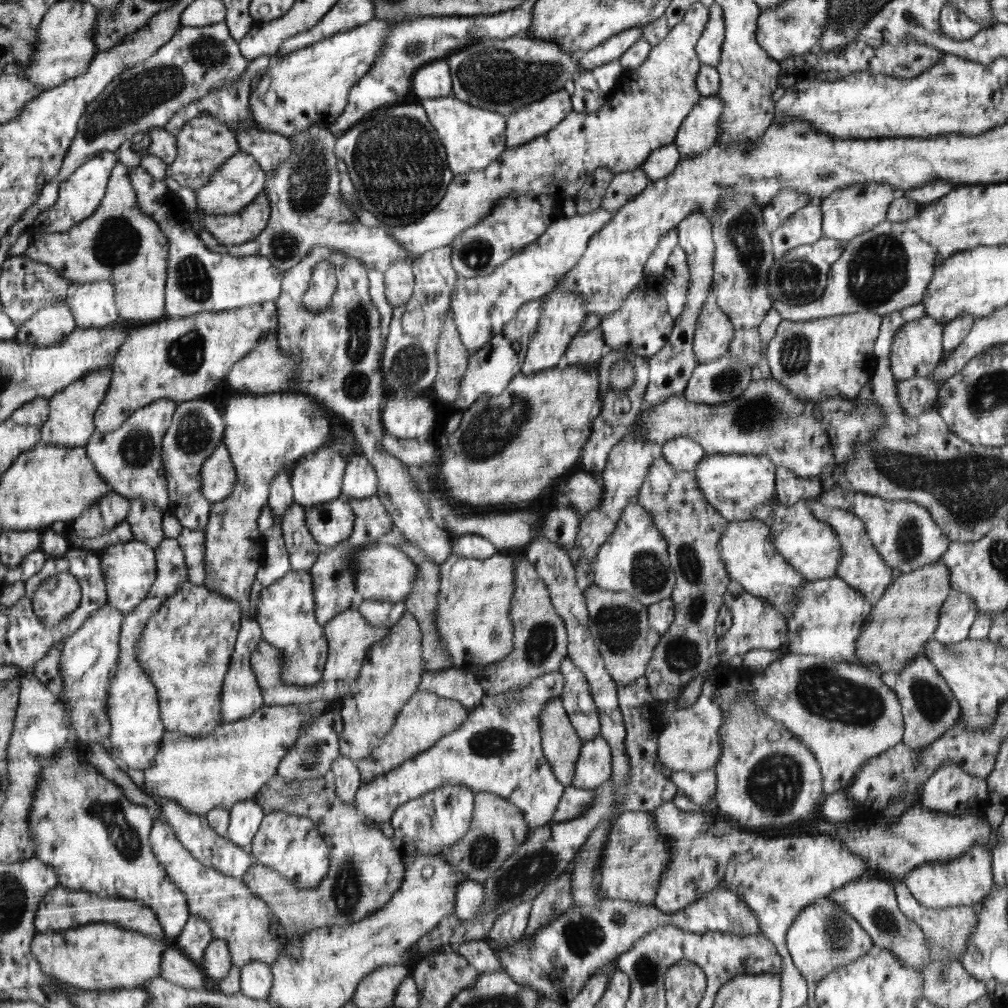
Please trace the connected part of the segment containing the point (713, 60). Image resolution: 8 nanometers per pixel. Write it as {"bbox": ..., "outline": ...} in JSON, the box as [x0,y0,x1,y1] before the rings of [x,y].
{"bbox":[694,2,723,67],"outline":[[[714,2],[708,7],[706,23],[694,46],[694,51],[700,65],[706,64],[707,66],[715,67],[719,62],[723,33],[722,10]]]}

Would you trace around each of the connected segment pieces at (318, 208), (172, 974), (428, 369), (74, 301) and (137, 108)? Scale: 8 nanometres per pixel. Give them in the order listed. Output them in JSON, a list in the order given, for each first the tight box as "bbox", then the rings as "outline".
[{"bbox":[197,125,413,274],"outline":[[[311,125],[287,139],[292,151],[276,166],[274,173],[266,176],[267,184],[263,188],[265,195],[271,196],[271,217],[267,228],[252,240],[228,247],[217,244],[209,232],[201,230],[197,236],[207,250],[235,258],[269,258],[272,266],[279,269],[281,274],[299,265],[316,248],[327,248],[329,252],[339,252],[345,258],[355,258],[363,264],[366,274],[370,269],[383,273],[395,260],[413,259],[409,252],[399,246],[399,242],[386,233],[386,228],[381,228],[379,224],[363,226],[339,202],[339,172],[333,156],[333,144],[336,144],[336,140],[327,127]]]},{"bbox":[160,946,204,989],"outline":[[[171,946],[160,960],[160,977],[177,986],[204,989],[201,966]]]},{"bbox":[380,245,458,399],"outline":[[[449,245],[421,254],[412,262],[412,273],[415,275],[412,294],[401,308],[393,308],[389,334],[382,347],[380,369],[388,398],[403,390],[407,398],[412,399],[434,382],[437,370],[436,344],[445,315],[450,310],[450,294],[458,277],[449,262]]]},{"bbox":[67,282,119,328],"outline":[[[85,282],[72,288],[67,304],[76,328],[103,328],[119,318],[115,287],[110,282]]]},{"bbox":[5,21,252,240],"outline":[[[224,21],[204,27],[180,27],[175,34],[163,46],[160,46],[155,53],[139,65],[125,69],[118,74],[117,78],[91,102],[84,110],[83,116],[77,123],[76,136],[72,138],[68,152],[65,153],[63,164],[60,166],[60,173],[51,181],[45,183],[41,190],[40,197],[29,209],[17,219],[5,236],[12,240],[21,236],[26,229],[33,224],[33,220],[45,212],[49,206],[55,203],[58,194],[59,182],[67,178],[75,169],[79,168],[87,159],[104,151],[116,152],[119,146],[126,140],[135,139],[144,134],[150,127],[162,127],[177,112],[190,102],[199,100],[212,90],[219,89],[221,86],[236,82],[242,76],[244,70],[252,59],[246,59],[240,53],[239,42],[228,33],[228,27]]]}]

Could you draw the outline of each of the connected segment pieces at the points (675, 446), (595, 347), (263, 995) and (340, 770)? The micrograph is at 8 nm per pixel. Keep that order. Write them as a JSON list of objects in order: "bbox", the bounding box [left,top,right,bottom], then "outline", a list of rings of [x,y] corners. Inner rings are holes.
[{"bbox":[661,436,705,471],"outline":[[[679,436],[661,445],[662,457],[675,471],[691,471],[705,457],[704,450],[694,440]]]},{"bbox":[562,327,606,366],"outline":[[[598,327],[587,333],[578,331],[562,354],[562,363],[569,365],[587,364],[589,366],[597,362],[606,351],[602,337]]]},{"bbox":[239,961,272,1000],"outline":[[[261,961],[248,962],[239,969],[239,992],[257,1000],[267,999],[272,988],[271,966]]]},{"bbox":[328,756,362,803],"outline":[[[337,756],[331,763],[328,776],[334,784],[335,793],[341,798],[341,803],[354,803],[356,790],[362,781],[355,762],[344,756]]]}]

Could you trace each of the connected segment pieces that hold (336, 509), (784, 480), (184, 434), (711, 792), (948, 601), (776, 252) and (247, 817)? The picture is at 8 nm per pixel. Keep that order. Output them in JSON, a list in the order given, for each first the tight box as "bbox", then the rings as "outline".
[{"bbox":[303,499,355,546],"outline":[[[335,499],[303,509],[305,526],[317,544],[333,546],[351,536],[355,514],[347,501]]]},{"bbox":[774,466,821,506],"outline":[[[776,466],[774,490],[781,506],[793,506],[799,499],[818,496],[821,493],[821,479],[799,478],[783,466]]]},{"bbox":[161,397,224,530],"outline":[[[207,397],[193,399],[178,403],[176,410],[171,415],[172,422],[168,426],[167,433],[161,441],[161,460],[164,464],[164,474],[167,476],[168,504],[175,510],[183,528],[191,530],[204,530],[208,524],[208,516],[211,512],[211,503],[201,492],[199,471],[204,462],[212,455],[215,446],[223,441],[224,421],[217,407]]]},{"bbox":[669,769,716,807],"outline":[[[713,769],[695,774],[677,771],[669,776],[669,780],[697,807],[703,806],[715,795],[716,774]]]},{"bbox":[932,590,976,645],"outline":[[[952,590],[942,602],[932,638],[945,645],[961,642],[968,638],[969,627],[976,615],[973,599],[967,593]]]},{"bbox":[770,203,822,262],"outline":[[[817,203],[795,210],[775,231],[770,233],[772,256],[776,262],[787,250],[813,244],[822,236],[821,212]]]},{"bbox":[227,800,263,849],"outline":[[[254,800],[236,802],[228,811],[227,839],[248,849],[263,817],[263,808],[257,806]]]}]

